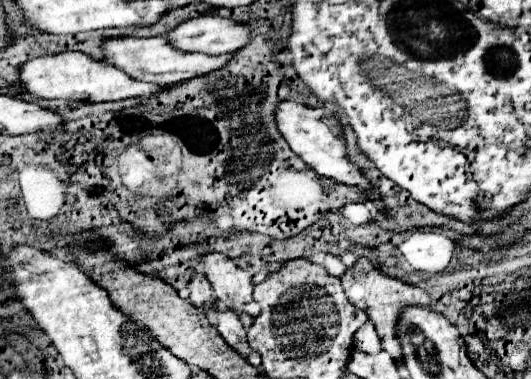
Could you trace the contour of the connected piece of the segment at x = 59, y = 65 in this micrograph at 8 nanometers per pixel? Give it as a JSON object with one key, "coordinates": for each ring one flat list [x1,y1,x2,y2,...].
{"coordinates":[[59,52,45,54,33,60,27,60,19,66,19,84,35,98,43,100,81,100,81,102,107,102,107,100,123,100,135,96,153,96,165,86,137,82,129,78,123,70,103,64,99,60,89,58,83,52]]}

